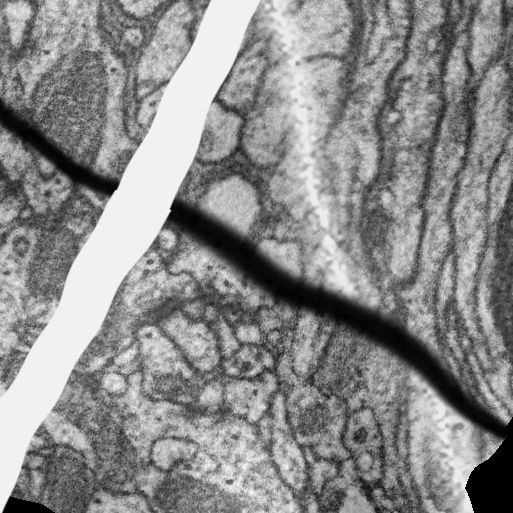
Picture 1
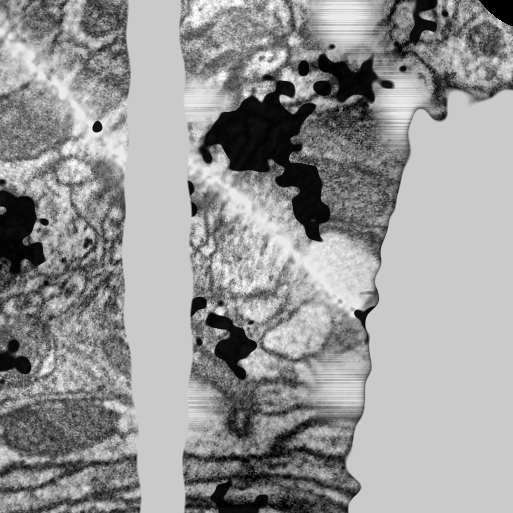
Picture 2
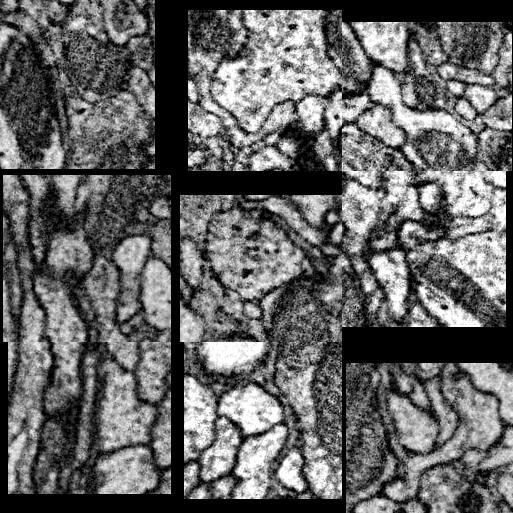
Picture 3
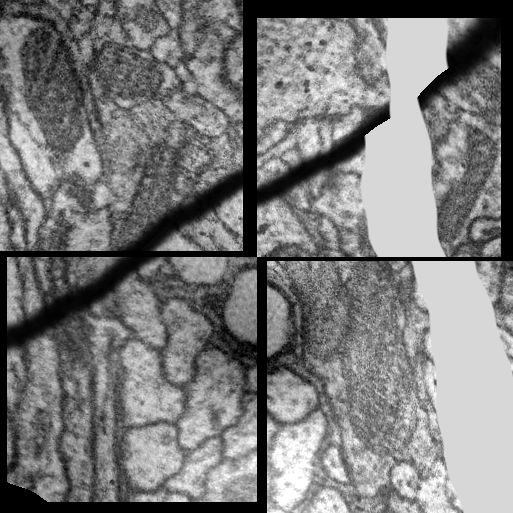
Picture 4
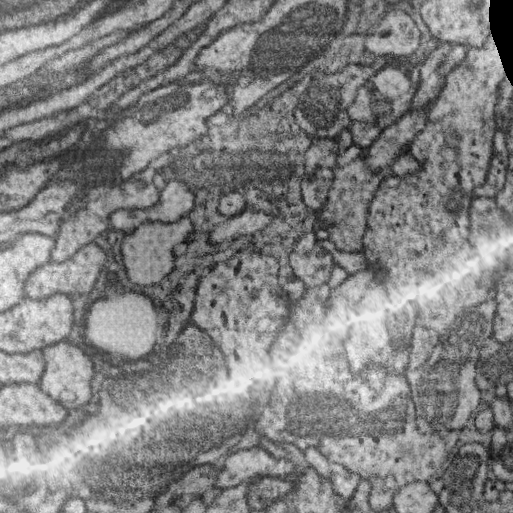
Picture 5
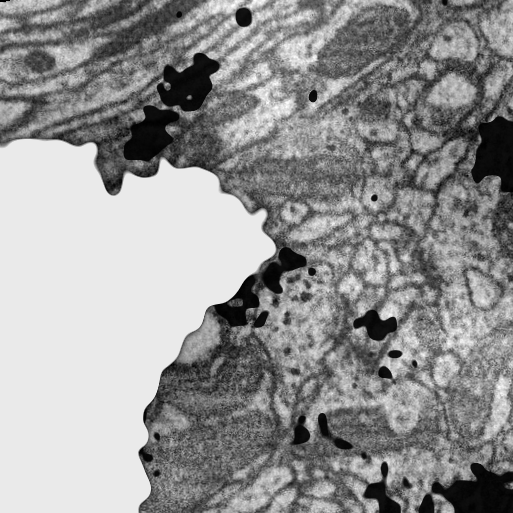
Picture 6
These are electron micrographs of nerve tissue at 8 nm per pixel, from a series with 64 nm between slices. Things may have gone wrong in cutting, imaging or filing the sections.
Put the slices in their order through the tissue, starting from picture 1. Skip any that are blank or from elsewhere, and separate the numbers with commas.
1, 6, 5, 4, 3, 2

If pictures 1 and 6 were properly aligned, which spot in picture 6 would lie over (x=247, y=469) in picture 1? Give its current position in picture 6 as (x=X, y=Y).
(x=460, y=212)

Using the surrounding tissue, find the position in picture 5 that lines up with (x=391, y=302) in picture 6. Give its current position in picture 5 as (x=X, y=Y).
(x=336, y=297)

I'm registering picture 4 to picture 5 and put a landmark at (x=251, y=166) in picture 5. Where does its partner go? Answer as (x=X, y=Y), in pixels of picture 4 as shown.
(x=164, y=169)

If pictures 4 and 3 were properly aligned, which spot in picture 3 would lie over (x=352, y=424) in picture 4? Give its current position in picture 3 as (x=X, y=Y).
(x=321, y=433)

